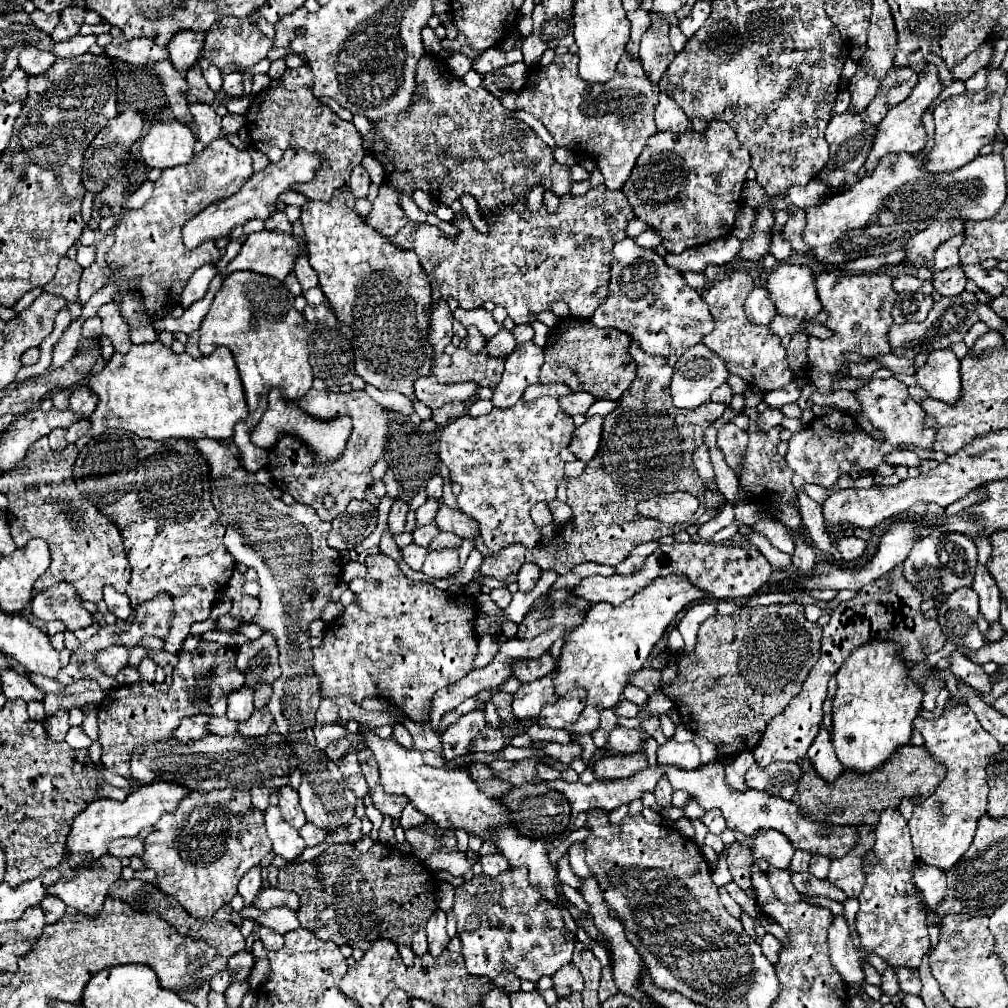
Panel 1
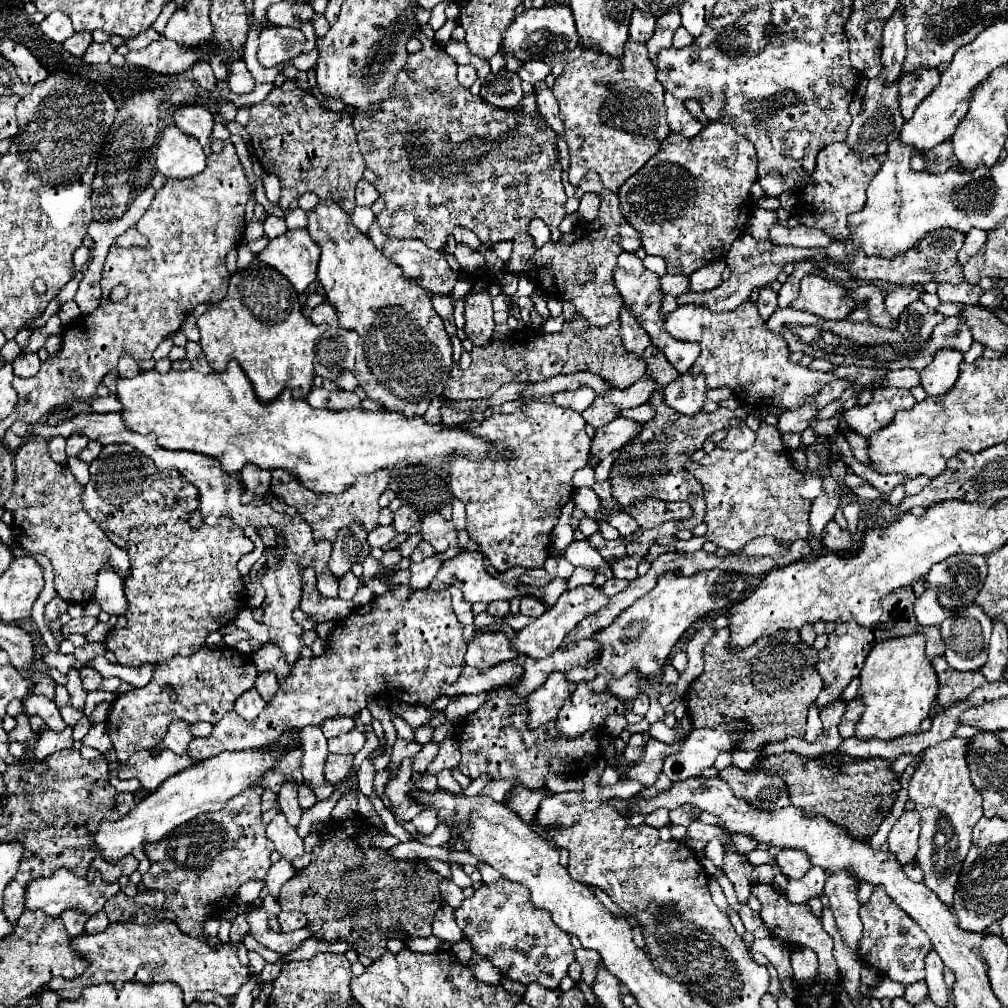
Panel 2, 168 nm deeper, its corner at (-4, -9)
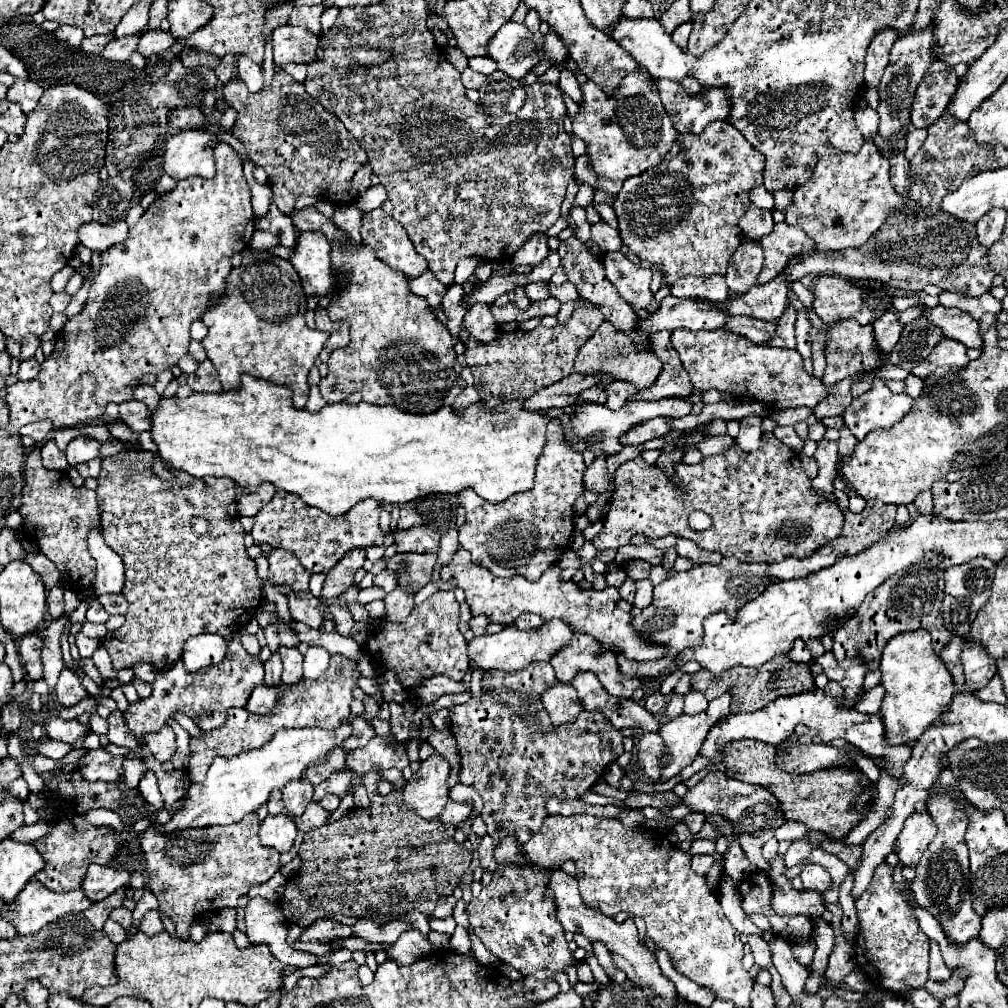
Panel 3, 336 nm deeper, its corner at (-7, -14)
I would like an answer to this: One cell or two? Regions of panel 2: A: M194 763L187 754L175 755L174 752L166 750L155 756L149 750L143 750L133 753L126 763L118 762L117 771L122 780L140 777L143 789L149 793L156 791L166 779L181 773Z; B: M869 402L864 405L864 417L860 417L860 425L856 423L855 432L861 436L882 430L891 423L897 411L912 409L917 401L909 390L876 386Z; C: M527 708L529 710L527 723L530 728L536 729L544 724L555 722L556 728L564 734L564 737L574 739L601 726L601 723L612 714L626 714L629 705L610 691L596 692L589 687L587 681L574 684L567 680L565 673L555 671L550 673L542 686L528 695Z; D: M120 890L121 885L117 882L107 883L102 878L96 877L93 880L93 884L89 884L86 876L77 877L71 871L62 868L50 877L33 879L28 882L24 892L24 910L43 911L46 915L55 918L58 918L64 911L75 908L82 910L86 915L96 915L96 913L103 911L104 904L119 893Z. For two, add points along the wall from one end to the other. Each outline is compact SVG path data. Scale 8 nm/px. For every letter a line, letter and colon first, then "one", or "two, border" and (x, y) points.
A: one
B: one
C: two, border (577, 684), (576, 688), (559, 708), (555, 721)
D: one

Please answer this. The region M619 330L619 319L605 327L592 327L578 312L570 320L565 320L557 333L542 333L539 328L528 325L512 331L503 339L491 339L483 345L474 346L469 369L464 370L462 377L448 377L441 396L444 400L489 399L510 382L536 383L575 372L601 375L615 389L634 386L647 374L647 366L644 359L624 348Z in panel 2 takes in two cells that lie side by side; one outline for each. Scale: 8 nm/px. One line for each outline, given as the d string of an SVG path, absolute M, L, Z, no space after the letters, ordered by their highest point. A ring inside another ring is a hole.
M575 312L574 317L565 320L557 333L542 333L539 328L528 325L512 331L503 339L491 339L483 345L474 346L469 369L464 370L462 377L448 377L441 396L444 400L489 399L510 382L536 383L557 377L566 364L571 339L576 335L583 335L589 327L591 325L585 317Z
M615 319L615 321L606 324L605 327L591 326L583 335L573 337L567 348L567 361L561 374L591 372L595 375L601 375L615 389L634 386L634 383L638 382L644 374L647 374L647 366L644 359L640 359L635 353L629 353L624 348L619 330L620 320Z

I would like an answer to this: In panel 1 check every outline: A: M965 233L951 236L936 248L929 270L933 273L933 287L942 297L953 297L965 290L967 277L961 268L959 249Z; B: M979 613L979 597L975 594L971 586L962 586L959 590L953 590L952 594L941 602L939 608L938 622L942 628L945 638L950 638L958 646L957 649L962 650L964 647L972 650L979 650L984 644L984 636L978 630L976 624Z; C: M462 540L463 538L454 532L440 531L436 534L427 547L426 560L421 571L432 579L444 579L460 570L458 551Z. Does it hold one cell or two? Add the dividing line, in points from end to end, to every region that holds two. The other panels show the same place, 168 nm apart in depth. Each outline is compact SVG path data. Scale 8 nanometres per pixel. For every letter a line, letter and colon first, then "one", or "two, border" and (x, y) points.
A: two, border (960, 265), (956, 264), (946, 269), (932, 272)
B: one
C: two, border (427, 549), (446, 547), (457, 551)

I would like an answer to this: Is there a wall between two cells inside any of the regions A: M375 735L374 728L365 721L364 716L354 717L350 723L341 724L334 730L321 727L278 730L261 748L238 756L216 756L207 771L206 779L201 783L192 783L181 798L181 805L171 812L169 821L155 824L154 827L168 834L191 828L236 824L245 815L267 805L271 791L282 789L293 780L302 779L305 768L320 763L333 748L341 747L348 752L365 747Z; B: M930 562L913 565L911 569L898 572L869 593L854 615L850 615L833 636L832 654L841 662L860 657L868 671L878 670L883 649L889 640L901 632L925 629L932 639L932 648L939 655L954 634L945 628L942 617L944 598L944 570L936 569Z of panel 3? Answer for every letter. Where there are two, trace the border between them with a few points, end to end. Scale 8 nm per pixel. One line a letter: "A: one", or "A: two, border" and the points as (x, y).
A: two, border (350, 723), (351, 734), (339, 744), (340, 746)
B: one

